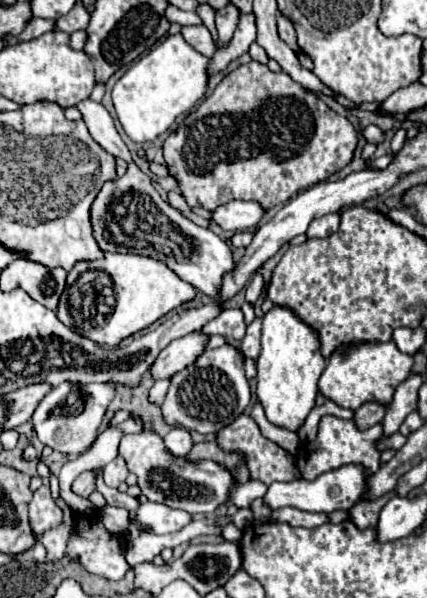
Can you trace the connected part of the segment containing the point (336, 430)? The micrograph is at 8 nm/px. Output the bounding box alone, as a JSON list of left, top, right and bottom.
[296,415,382,479]

